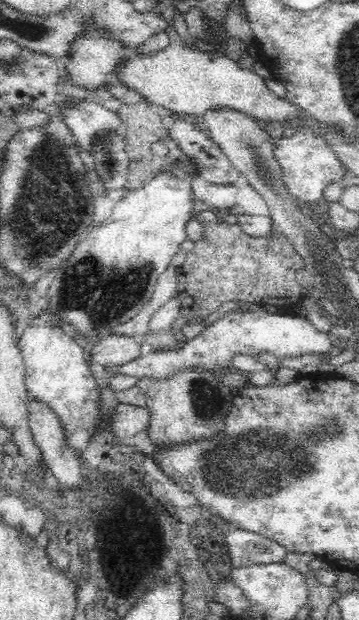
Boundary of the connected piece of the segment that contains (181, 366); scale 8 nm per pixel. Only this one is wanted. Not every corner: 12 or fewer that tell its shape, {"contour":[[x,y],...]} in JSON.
{"contour":[[228,311],[179,348],[118,366],[157,379],[236,355],[322,356],[329,336],[301,317]]}

